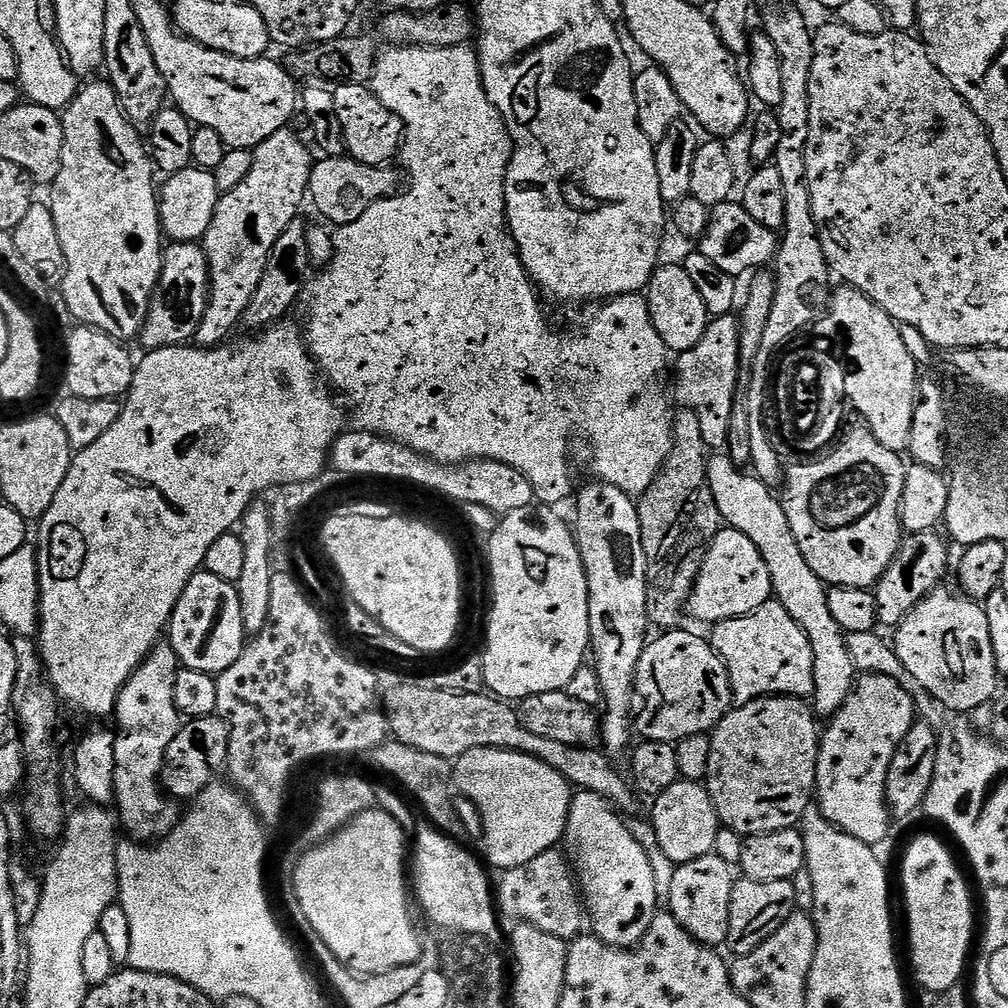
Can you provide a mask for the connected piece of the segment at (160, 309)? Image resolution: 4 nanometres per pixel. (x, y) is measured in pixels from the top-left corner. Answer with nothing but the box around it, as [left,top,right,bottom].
[138,242,208,352]

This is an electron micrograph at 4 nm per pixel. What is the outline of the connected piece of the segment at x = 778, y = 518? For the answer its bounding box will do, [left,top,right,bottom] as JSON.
[706,452,856,718]

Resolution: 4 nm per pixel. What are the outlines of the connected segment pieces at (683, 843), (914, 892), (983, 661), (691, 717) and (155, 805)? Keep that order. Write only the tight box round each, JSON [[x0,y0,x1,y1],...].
[[650,778,722,864],[904,836,972,992],[894,586,998,714],[634,630,734,744],[114,642,182,842]]

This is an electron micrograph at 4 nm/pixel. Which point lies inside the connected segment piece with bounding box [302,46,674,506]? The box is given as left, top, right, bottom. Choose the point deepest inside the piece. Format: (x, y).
(424, 316)

